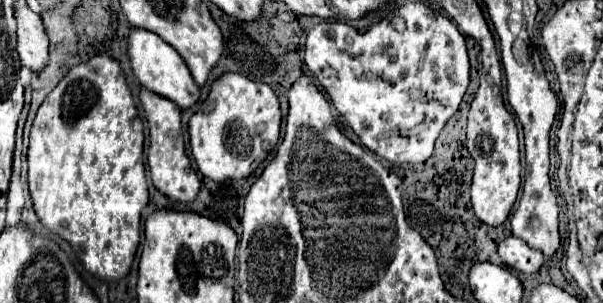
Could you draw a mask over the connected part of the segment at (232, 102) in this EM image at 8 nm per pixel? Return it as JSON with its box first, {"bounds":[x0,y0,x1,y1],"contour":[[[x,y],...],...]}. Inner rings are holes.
{"bounds":[187,73,279,181],"contour":[[[223,73],[213,81],[203,109],[191,115],[187,133],[199,171],[213,181],[229,181],[243,179],[259,167],[277,145],[279,125],[279,99],[267,83],[239,73]]]}

